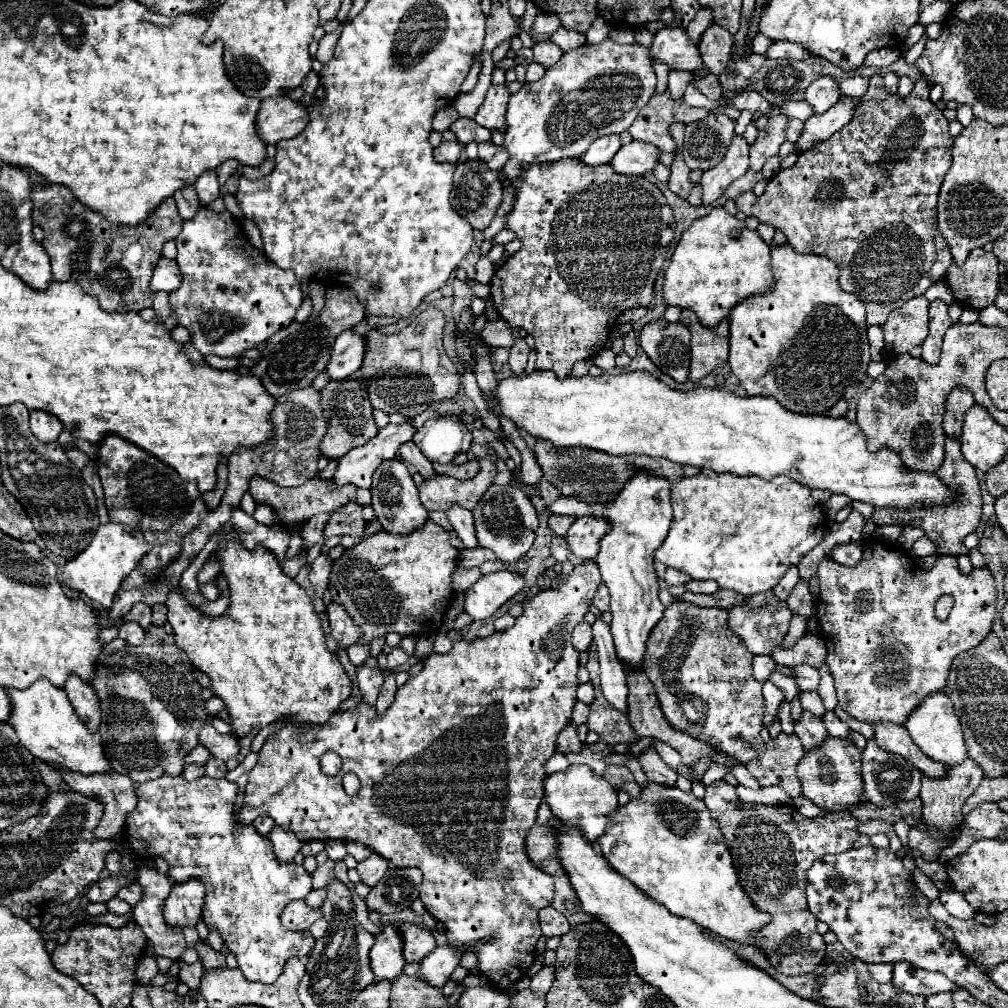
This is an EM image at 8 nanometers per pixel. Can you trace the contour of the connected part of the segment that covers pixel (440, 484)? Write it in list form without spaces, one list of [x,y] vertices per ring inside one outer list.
[[[479,458],[478,462],[479,472],[473,480],[461,482],[457,478],[439,476],[439,474],[425,480],[419,486],[421,504],[427,510],[441,510],[441,512],[447,512],[453,504],[459,504],[473,512],[477,502],[481,500],[481,496],[491,486],[497,474],[497,466],[491,458]]]

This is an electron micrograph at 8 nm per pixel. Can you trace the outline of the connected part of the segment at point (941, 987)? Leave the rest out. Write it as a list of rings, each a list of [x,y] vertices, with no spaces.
[[[895,964],[893,986],[909,994],[921,996],[931,996],[937,992],[955,992],[959,988],[957,984],[949,982],[947,976],[941,976],[939,972],[925,972],[921,968],[913,968],[911,964]]]

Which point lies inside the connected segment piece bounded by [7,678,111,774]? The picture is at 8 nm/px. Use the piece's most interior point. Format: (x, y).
(44, 720)

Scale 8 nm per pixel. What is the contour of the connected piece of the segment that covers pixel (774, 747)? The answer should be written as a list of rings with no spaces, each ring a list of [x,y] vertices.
[[[781,734],[767,742],[761,758],[745,764],[761,786],[781,786],[791,798],[801,796],[797,764],[803,758],[803,744],[797,736]]]

